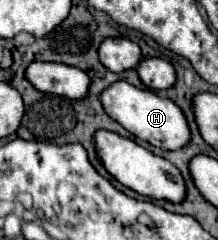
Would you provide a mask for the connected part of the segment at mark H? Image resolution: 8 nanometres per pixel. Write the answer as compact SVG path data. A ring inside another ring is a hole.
M119 80L101 94L101 102L105 112L113 120L117 120L125 130L135 134L139 140L149 142L151 146L157 146L163 150L177 150L191 140L191 130L181 108L173 100L161 98L151 90L141 90Z

